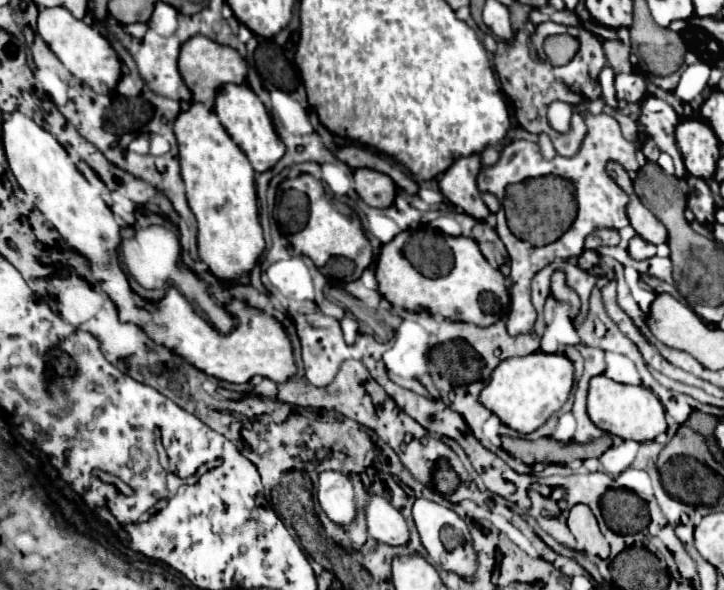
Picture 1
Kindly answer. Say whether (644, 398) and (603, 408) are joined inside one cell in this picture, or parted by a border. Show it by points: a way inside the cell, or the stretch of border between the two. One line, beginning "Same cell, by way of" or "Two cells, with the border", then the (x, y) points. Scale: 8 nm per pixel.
Same cell, by way of (623, 401)

